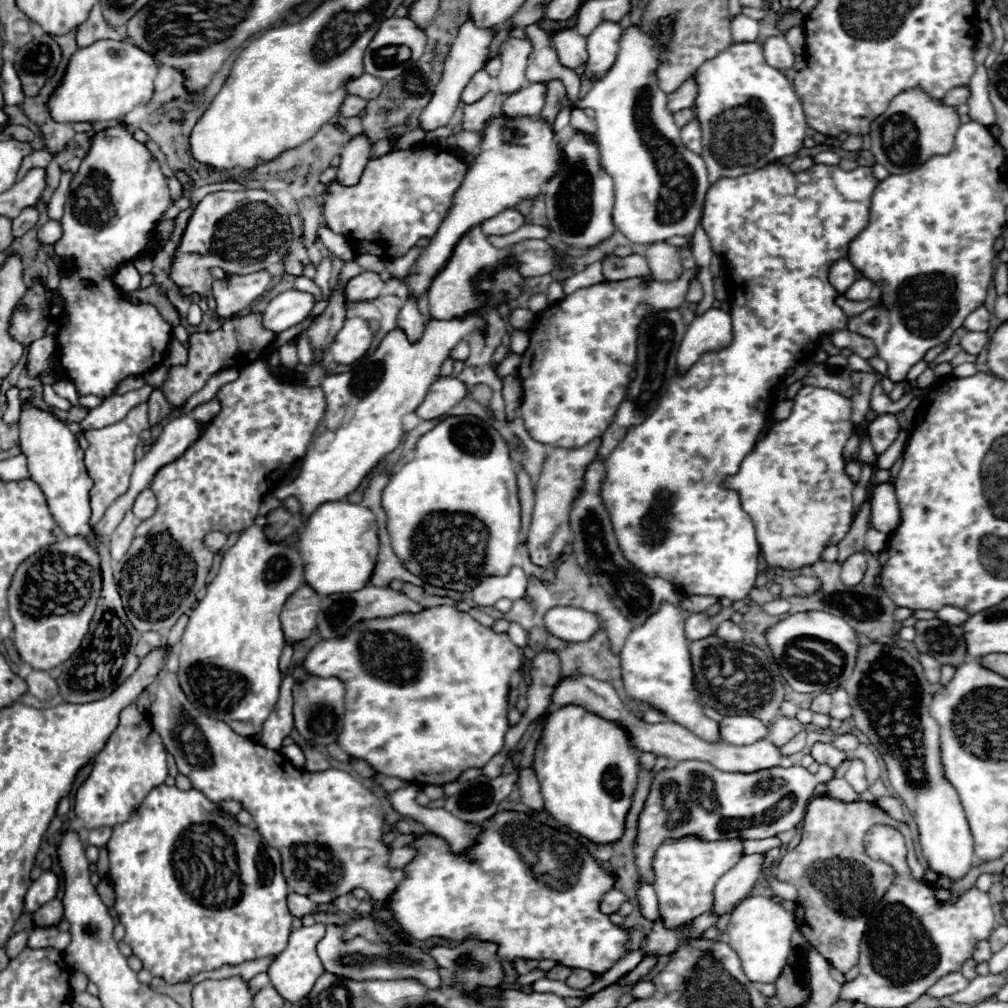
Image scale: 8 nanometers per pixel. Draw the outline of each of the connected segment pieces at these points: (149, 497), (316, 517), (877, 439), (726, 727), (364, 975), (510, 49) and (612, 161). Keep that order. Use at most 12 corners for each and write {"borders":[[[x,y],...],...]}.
{"borders":[[[150,489],[136,497],[132,513],[140,521],[156,511],[156,497]],[[330,501],[298,551],[318,595],[366,587],[378,553],[372,511]],[[878,415],[870,423],[876,455],[884,453],[898,437],[898,417]],[[756,717],[720,721],[722,741],[750,745],[766,739],[768,727]],[[340,939],[318,943],[324,969],[350,979],[406,979],[440,987],[436,963],[404,947]],[[508,39],[498,75],[504,95],[528,85],[524,73],[532,45]],[[624,29],[592,109],[632,243],[692,235],[710,187],[658,87],[656,39]]]}

